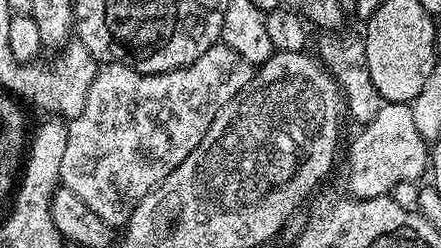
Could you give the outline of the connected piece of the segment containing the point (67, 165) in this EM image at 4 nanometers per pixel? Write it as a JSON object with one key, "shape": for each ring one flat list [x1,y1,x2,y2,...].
{"shape":[[222,44,209,48,205,56,197,56,193,64,164,74,142,74,116,62,100,65,93,84,89,86,89,100,85,100,81,116,67,122,65,156,61,156,59,177,62,189,74,192,77,200,85,200,89,209,101,216,105,224,112,228,126,226,129,216,133,216,133,208,137,208,137,204,141,204,141,200,145,200,165,176,173,173,197,144,201,144,217,112,221,112,221,108,225,108,245,84,249,84,255,72,256,67,251,66,245,56,239,56,233,48]]}

